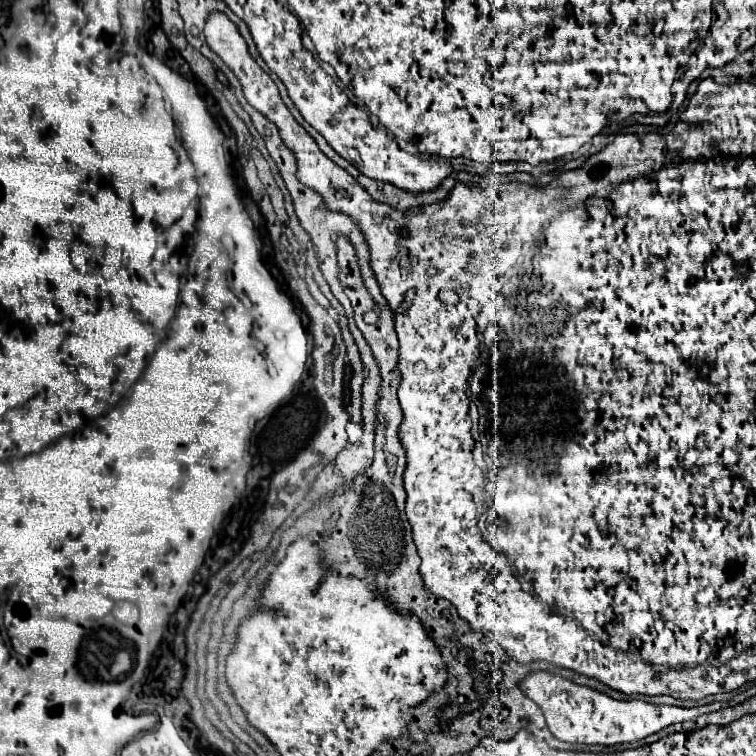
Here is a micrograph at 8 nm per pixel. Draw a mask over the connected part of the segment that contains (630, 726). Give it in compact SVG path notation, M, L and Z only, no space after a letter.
M537 672L527 676L521 682L521 690L543 710L547 726L551 734L563 742L579 742L579 744L621 744L621 742L635 742L643 740L649 734L655 734L675 722L693 720L699 714L715 712L723 708L725 704L713 702L707 706L697 708L679 708L679 706L655 706L647 704L643 700L613 700L607 694L601 694L597 690L577 686L561 676L553 676L547 672Z

